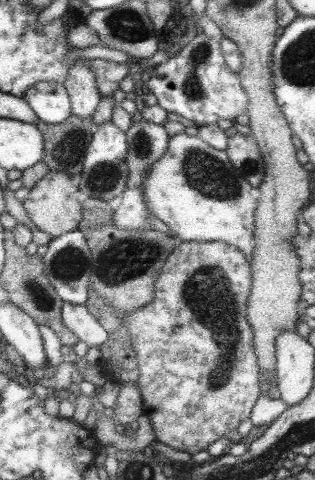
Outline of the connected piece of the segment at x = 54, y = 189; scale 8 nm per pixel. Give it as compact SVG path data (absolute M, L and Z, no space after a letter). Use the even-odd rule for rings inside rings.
M48 171L29 190L26 198L21 202L30 222L51 238L77 229L82 220L82 206L77 201L78 188L75 179L64 172Z

